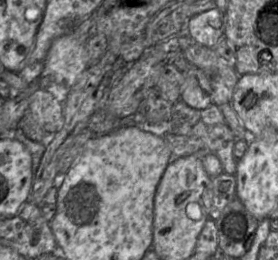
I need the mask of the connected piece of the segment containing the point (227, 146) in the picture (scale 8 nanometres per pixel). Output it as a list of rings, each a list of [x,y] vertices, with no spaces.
[[[179,99],[172,105],[170,121],[173,133],[201,139],[220,159],[224,173],[236,173],[238,161],[233,156],[233,149],[237,139],[220,107],[211,104],[206,109],[195,109]]]

